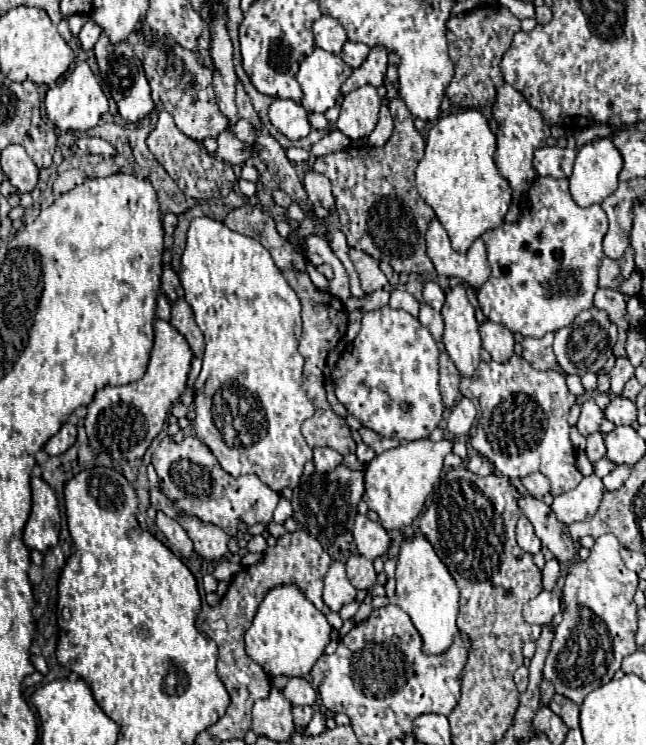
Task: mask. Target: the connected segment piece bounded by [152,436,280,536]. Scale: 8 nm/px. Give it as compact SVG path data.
M194 436L184 438L180 444L164 438L152 456L152 464L160 478L162 492L184 512L198 516L204 522L220 526L226 534L238 532L238 522L268 524L280 500L280 494L264 486L256 474L234 478L222 470L214 454Z

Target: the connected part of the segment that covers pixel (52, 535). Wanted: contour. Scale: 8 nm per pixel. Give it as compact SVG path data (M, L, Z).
M32 478L32 512L24 528L24 544L46 552L56 546L60 534L60 512L54 490L44 478Z

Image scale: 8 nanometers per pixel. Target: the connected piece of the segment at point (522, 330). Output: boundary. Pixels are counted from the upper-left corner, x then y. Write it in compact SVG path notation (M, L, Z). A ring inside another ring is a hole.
M538 176L528 190L526 206L514 224L502 224L486 230L480 238L486 242L490 278L478 292L478 302L484 316L496 324L506 326L510 332L518 332L524 338L542 338L548 332L556 332L568 326L580 310L592 306L592 296L598 288L598 264L602 260L602 238L608 230L606 212L600 204L588 208L578 206L568 190L568 178Z

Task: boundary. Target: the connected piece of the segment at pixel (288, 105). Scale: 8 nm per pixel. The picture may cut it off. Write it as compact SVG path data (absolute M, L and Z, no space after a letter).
M276 98L270 106L270 122L290 140L304 138L310 132L308 112L294 100Z

